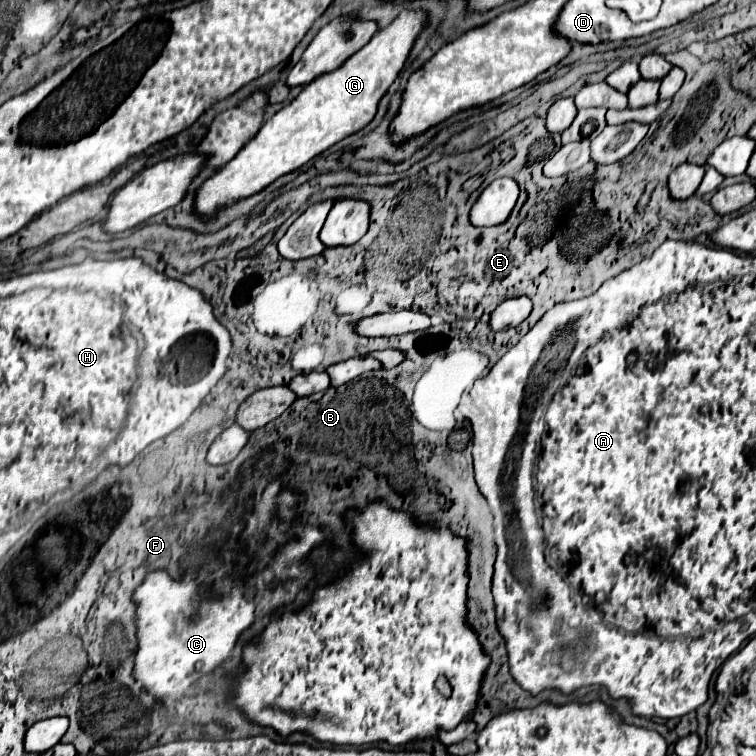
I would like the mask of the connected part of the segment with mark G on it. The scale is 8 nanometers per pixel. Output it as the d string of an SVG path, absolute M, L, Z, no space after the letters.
M404 9L394 19L392 25L378 31L362 49L350 55L336 71L326 73L314 79L310 85L306 85L290 105L284 105L272 119L264 123L258 135L250 143L246 143L246 147L242 147L242 151L228 165L218 169L196 189L194 213L200 215L204 221L216 219L220 209L230 207L240 199L252 197L254 193L260 193L278 177L300 169L310 159L324 153L344 137L366 127L376 115L378 101L404 67L404 61L422 27L424 27L424 13Z

